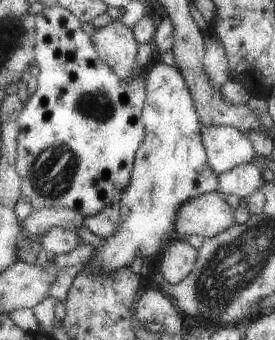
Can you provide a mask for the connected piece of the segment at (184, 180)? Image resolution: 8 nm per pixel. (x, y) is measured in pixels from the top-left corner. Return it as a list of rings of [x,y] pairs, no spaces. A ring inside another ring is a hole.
[[[157,59],[148,75],[147,89],[147,106],[142,114],[147,134],[136,155],[131,186],[127,187],[125,196],[121,196],[122,223],[112,237],[105,238],[106,242],[100,248],[95,248],[96,254],[92,262],[82,265],[82,269],[88,267],[98,276],[130,266],[130,262],[132,264],[138,254],[143,256],[143,259],[156,256],[177,237],[175,235],[175,214],[180,206],[186,204],[191,198],[216,191],[219,188],[219,173],[209,164],[207,148],[201,135],[202,121],[199,119],[196,100],[189,88],[188,80],[185,79],[184,72],[176,64],[169,65]]]

